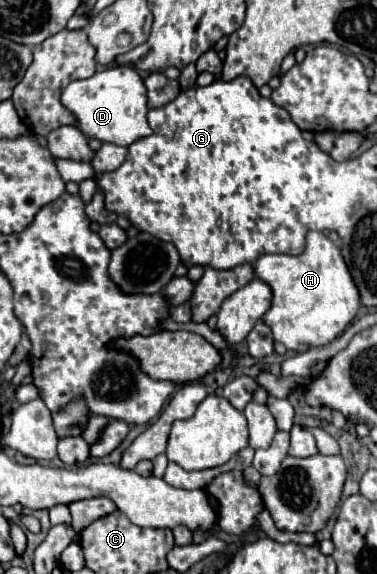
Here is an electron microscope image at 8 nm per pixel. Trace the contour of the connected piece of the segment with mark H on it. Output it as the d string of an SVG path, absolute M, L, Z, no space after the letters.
M319 231L307 233L307 249L299 257L295 257L295 255L263 255L253 263L253 271L255 271L255 277L261 279L263 283L267 283L273 291L273 305L265 313L263 321L271 327L273 339L283 343L291 351L299 351L299 345L319 347L319 345L331 343L335 337L339 337L347 329L347 325L353 321L353 317L359 311L359 305L361 305L359 291L349 275L349 269L341 257L341 251L331 239L327 239Z

